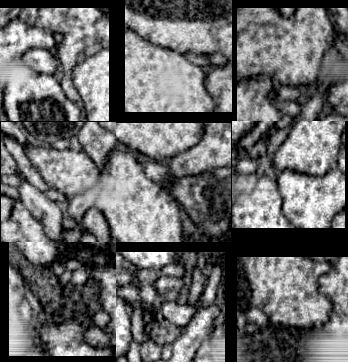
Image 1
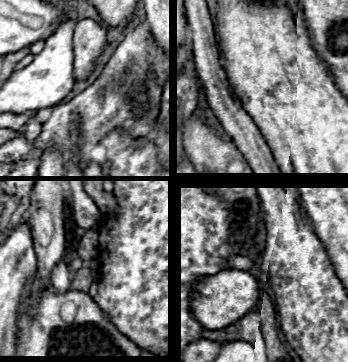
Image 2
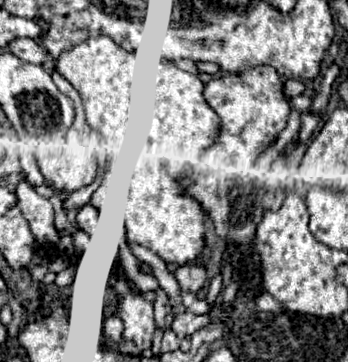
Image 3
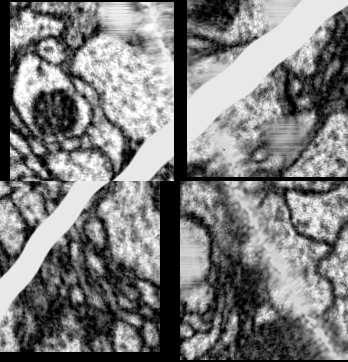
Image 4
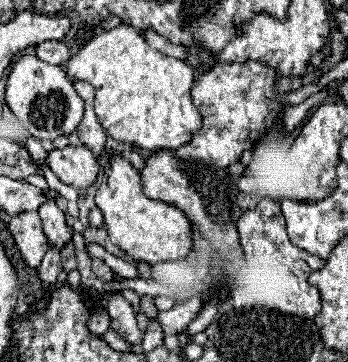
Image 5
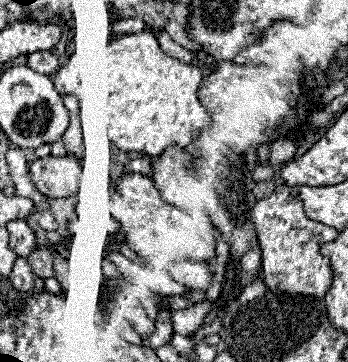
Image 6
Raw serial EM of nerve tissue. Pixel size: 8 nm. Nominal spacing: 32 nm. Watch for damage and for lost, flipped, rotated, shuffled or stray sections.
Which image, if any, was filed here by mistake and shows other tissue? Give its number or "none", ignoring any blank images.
2

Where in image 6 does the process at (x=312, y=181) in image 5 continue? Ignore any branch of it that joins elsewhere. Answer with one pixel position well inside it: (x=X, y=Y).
(x=330, y=164)

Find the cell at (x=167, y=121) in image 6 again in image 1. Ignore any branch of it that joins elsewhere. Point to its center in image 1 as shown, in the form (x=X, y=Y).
(x=159, y=94)

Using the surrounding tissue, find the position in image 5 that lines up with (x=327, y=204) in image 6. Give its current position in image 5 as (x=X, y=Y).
(x=310, y=228)

